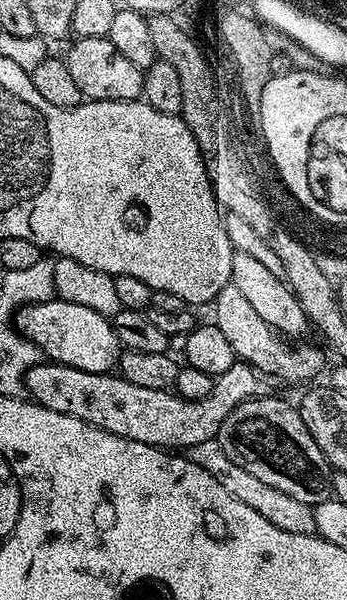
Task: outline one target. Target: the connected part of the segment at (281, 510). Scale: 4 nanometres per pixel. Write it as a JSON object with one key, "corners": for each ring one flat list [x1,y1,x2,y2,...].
{"corners":[[217,439,197,443,188,450,188,455,192,462,196,462,196,466,200,466,200,470,208,470,208,474,212,474,212,478,216,478,216,482,220,482,220,486,224,486,224,490,232,494,232,498,244,502,244,506,252,506,252,510,256,510,260,518,268,518,272,526,280,526,280,530,288,530,288,534,315,535,316,518,311,505,284,494,284,490,276,490,276,486,268,486,268,482,260,482,260,478,248,474,248,470,236,466,236,462,232,462,232,458,224,454]]}

